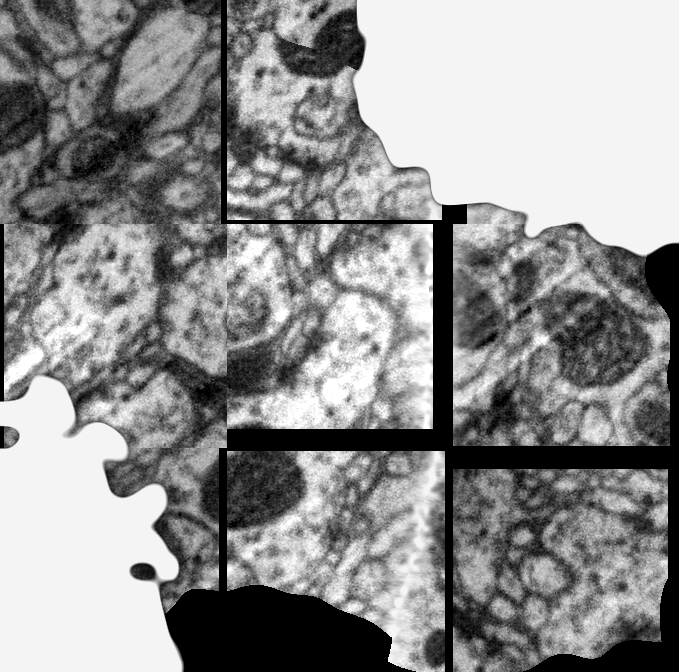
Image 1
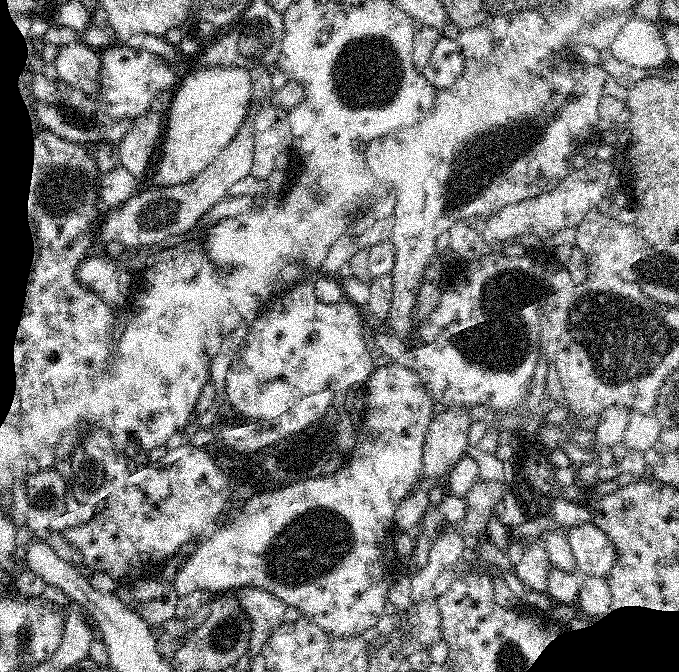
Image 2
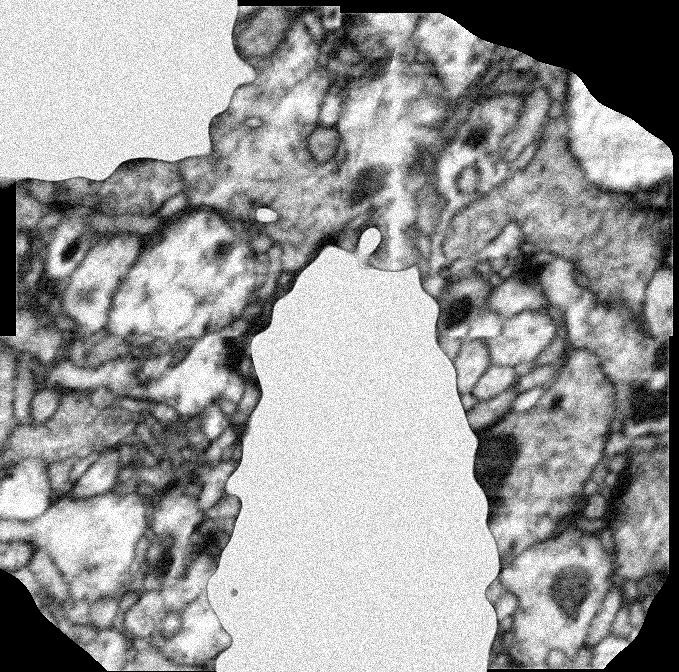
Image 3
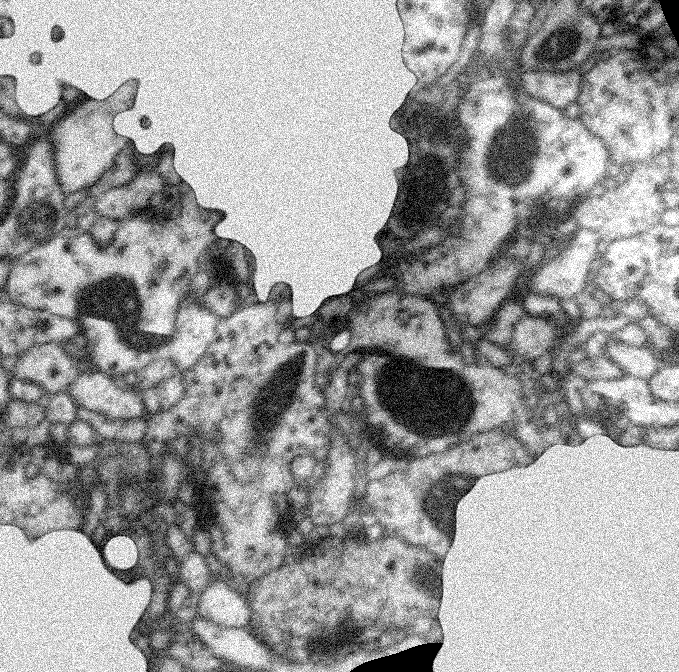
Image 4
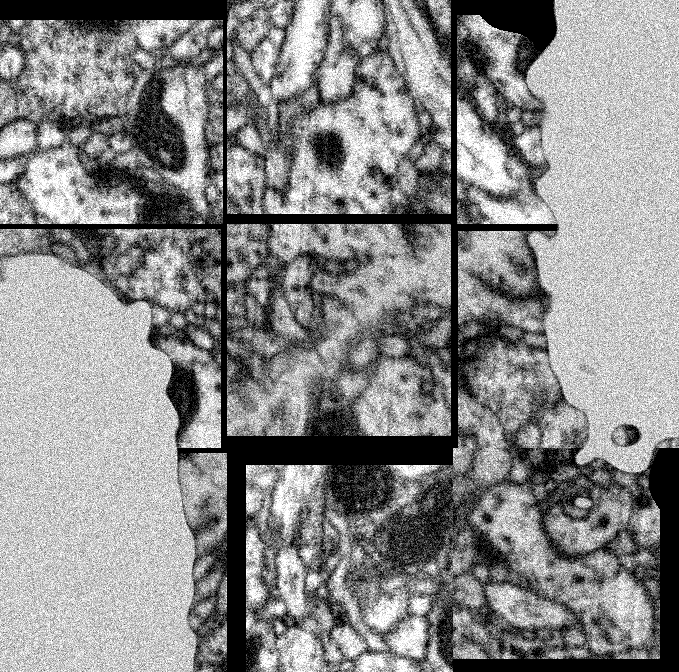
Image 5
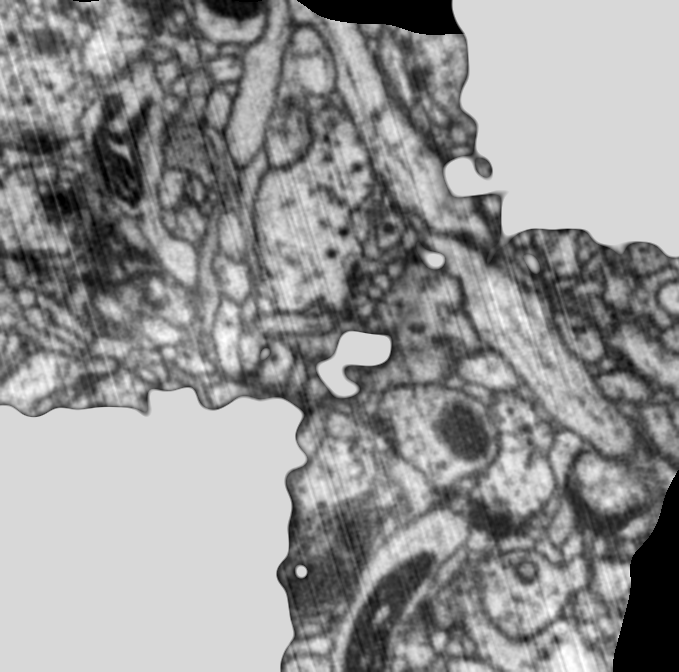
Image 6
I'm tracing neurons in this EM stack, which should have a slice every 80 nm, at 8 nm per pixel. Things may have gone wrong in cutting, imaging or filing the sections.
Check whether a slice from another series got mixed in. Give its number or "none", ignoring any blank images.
3

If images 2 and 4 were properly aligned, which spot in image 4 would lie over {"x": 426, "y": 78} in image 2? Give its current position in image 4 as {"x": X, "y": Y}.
{"x": 175, "y": 372}

